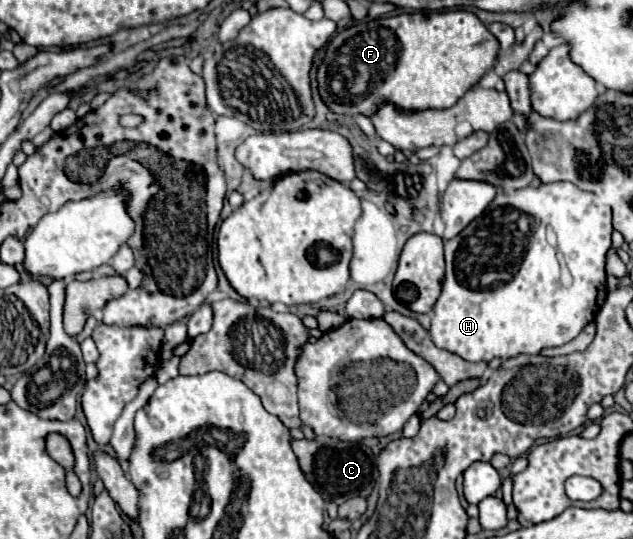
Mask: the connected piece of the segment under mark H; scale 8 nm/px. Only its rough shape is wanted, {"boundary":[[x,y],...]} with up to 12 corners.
{"boundary":[[499,192],[445,242],[435,346],[567,344],[607,296],[611,208]]}

